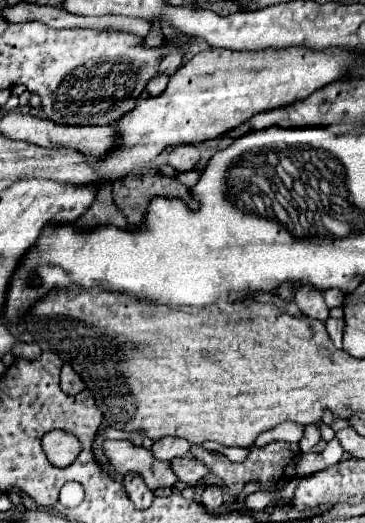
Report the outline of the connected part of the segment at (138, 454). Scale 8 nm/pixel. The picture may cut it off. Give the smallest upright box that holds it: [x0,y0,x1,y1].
[103,441,177,491]

